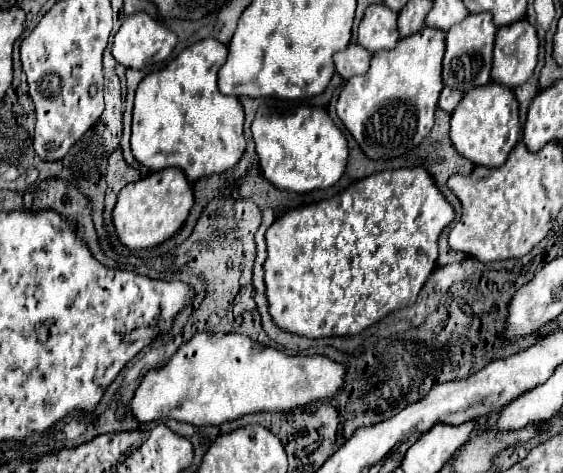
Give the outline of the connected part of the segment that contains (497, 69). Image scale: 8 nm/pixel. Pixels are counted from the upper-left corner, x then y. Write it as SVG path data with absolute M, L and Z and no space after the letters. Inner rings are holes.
M526 19L500 27L494 45L492 81L506 87L518 87L526 83L526 79L530 79L534 73L538 51L540 41L536 29Z

